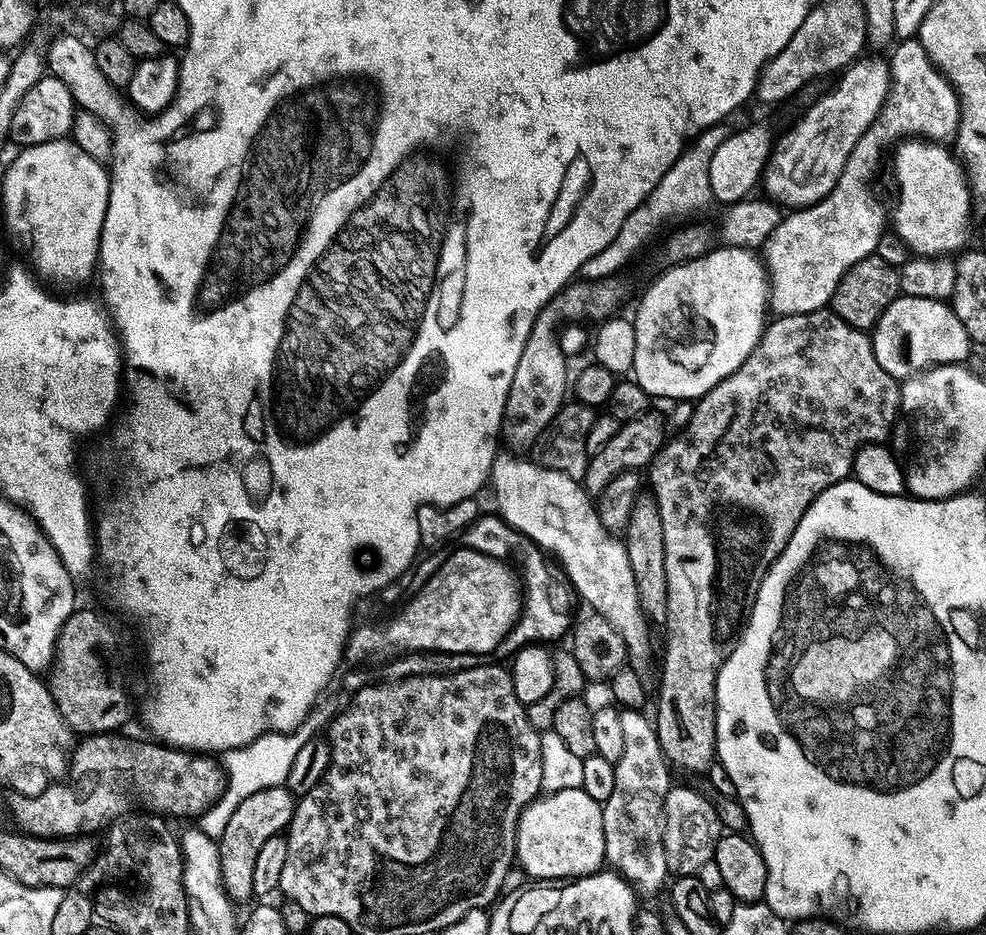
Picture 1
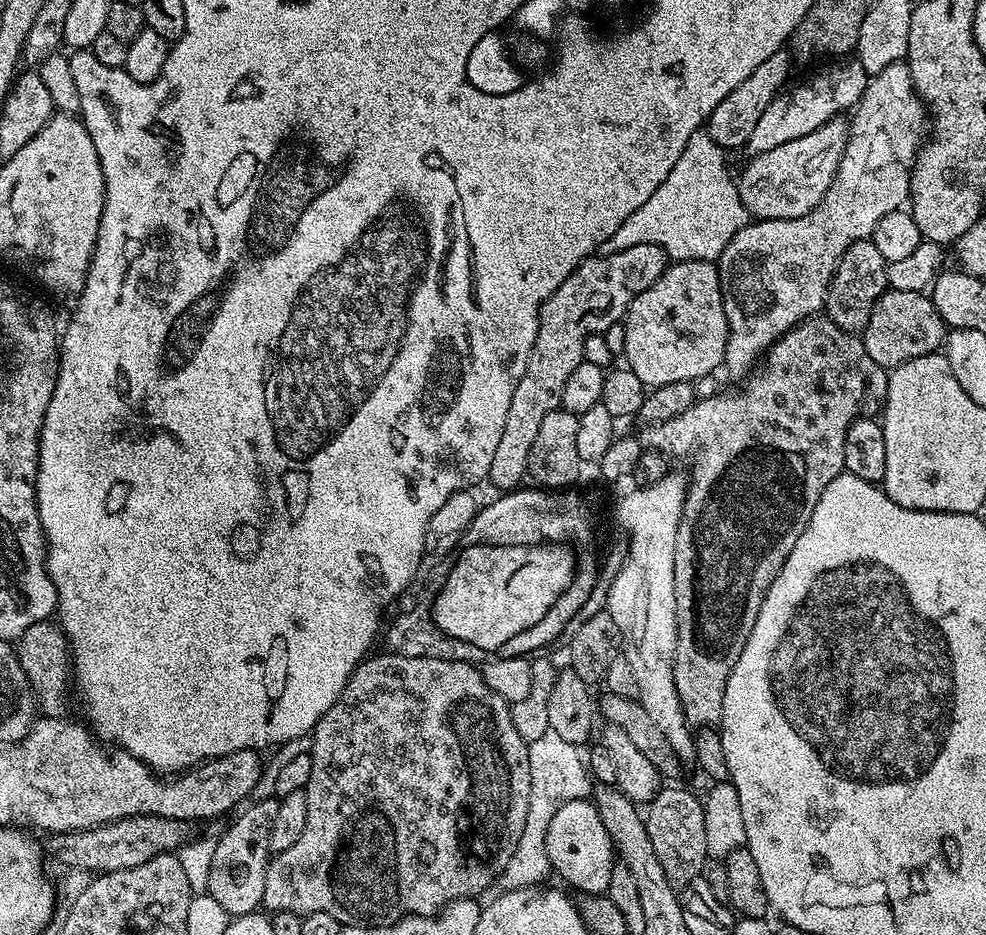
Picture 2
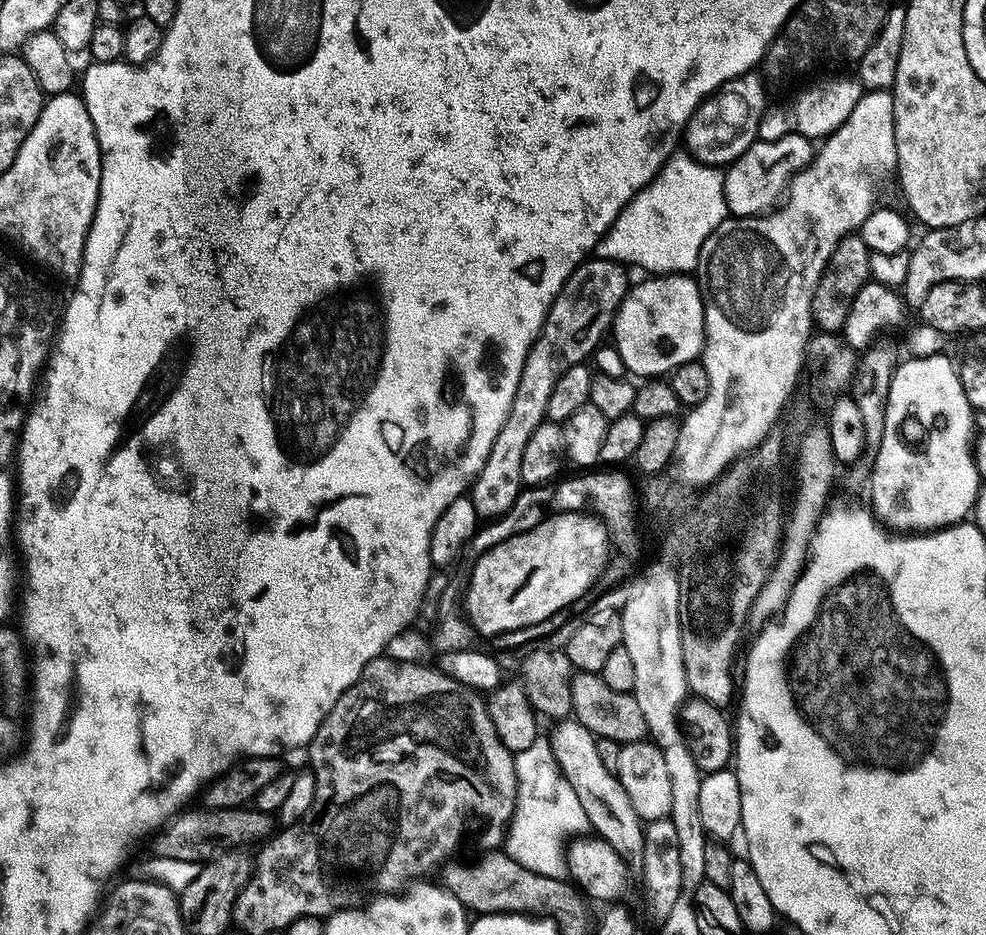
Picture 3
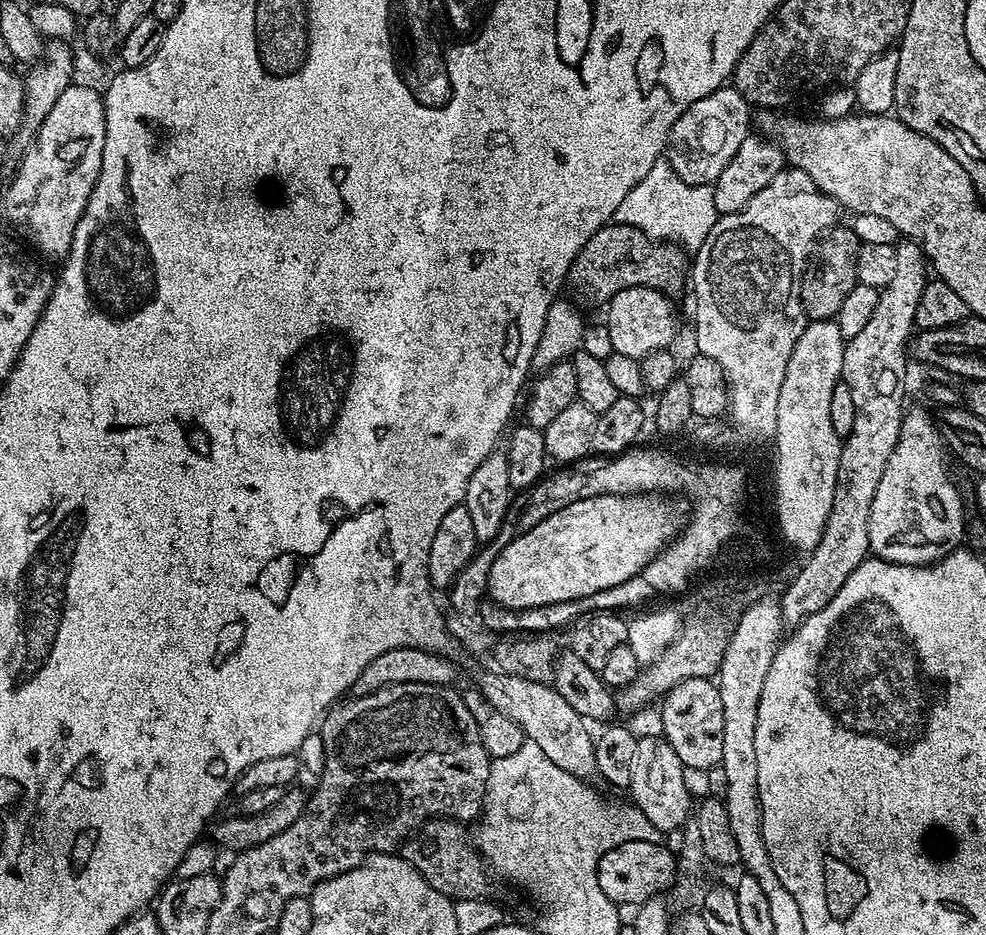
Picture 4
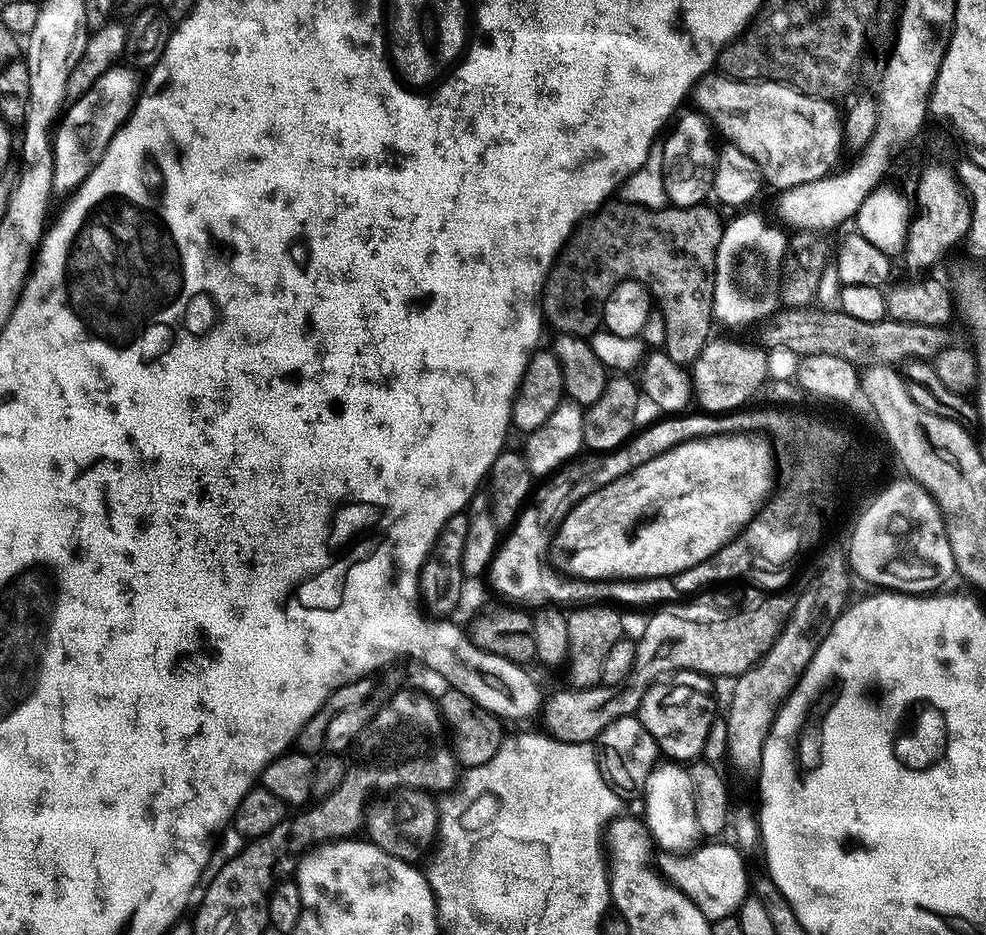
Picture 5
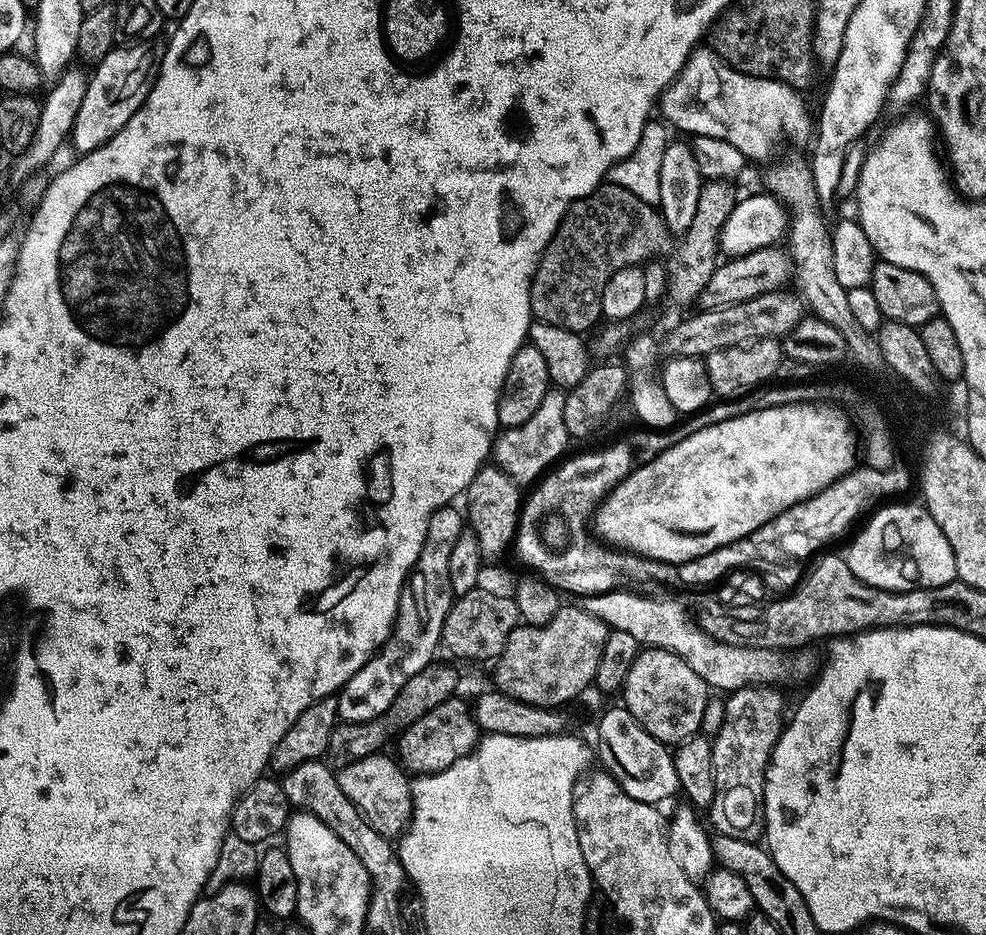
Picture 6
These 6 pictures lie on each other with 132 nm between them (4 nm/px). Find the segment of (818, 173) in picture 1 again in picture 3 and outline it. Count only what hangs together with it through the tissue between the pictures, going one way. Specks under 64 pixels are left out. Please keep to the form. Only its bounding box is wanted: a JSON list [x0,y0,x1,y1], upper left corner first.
[724,133,814,217]

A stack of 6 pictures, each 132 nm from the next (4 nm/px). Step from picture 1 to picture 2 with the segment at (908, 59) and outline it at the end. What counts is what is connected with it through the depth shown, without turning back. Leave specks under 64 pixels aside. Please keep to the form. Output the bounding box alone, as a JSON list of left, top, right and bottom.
[718,63,926,372]

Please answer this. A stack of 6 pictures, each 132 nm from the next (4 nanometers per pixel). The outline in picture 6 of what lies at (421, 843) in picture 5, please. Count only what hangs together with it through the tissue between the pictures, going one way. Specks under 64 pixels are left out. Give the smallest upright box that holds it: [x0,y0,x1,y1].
[336,754,412,838]

